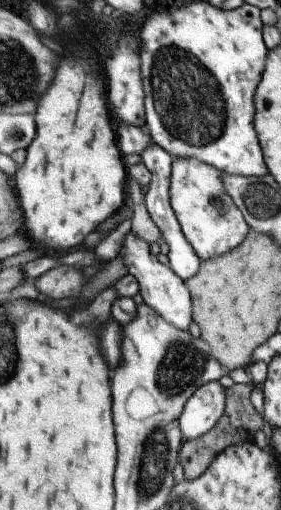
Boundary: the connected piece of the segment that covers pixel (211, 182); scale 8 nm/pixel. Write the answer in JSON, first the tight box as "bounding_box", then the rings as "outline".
{"bounding_box":[168,157,249,261],"outline":[[[175,157],[170,163],[168,201],[180,233],[200,261],[234,249],[249,231],[248,224],[222,185],[220,171],[194,157]]]}

